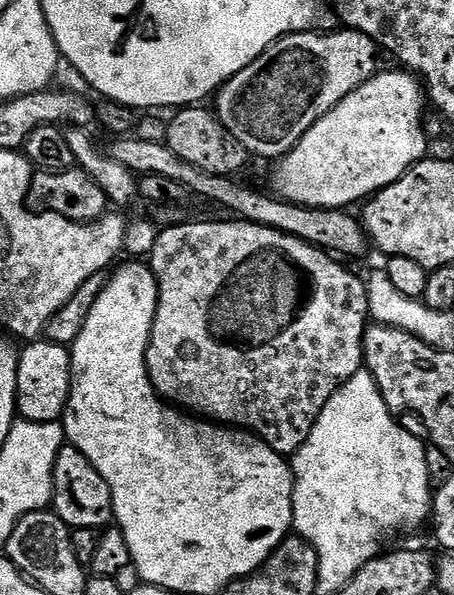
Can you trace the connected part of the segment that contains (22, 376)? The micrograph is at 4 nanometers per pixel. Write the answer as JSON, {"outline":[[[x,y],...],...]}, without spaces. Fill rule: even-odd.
{"outline":[[[32,340],[25,350],[19,351],[18,376],[16,377],[16,412],[26,422],[60,422],[68,406],[72,391],[72,355],[69,347],[59,346],[47,340]]]}

